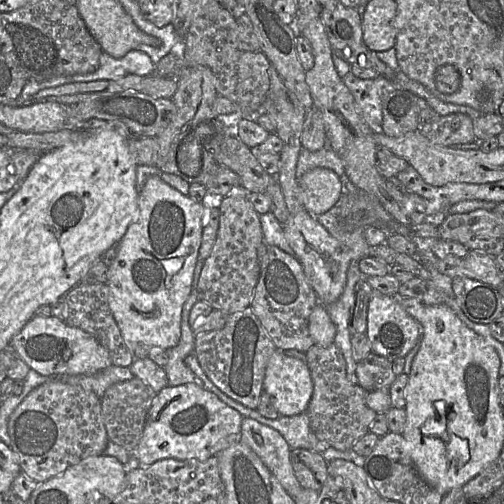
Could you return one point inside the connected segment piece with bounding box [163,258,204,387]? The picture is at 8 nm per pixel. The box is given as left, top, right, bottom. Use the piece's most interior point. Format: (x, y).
(178, 373)

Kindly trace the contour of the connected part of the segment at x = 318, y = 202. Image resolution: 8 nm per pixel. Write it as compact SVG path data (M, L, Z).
M314 168L299 180L301 202L304 209L317 217L335 206L344 195L339 176L327 168Z

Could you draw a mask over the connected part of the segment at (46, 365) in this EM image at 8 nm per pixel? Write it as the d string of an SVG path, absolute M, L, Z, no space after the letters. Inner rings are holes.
M34 315L12 338L10 344L32 370L43 376L92 375L112 365L109 352L93 335L54 316Z

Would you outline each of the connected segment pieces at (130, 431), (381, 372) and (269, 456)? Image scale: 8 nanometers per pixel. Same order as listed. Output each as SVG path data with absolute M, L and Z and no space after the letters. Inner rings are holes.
M137 377L110 386L101 399L102 415L109 441L134 452L156 395L157 393L148 384Z
M371 352L357 362L358 384L367 392L390 388L397 375L393 371L393 361Z
M243 417L239 441L255 452L291 497L301 493L291 464L291 447L277 430Z

